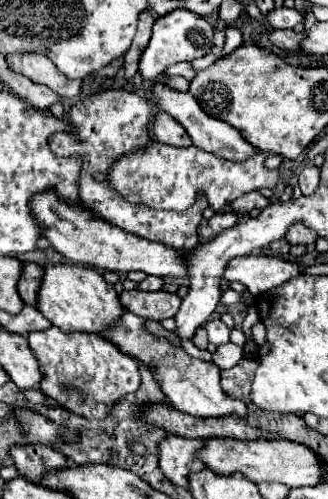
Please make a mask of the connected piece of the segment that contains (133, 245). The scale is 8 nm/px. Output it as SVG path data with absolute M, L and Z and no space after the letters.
M52 191L34 195L32 199L32 213L38 217L42 225L46 225L46 239L54 245L58 253L62 253L72 263L82 263L98 269L108 271L146 271L148 275L158 277L184 277L186 275L186 261L182 249L172 249L162 243L148 241L144 237L132 235L116 225L104 223L100 219L94 219L86 215L86 211L68 205L58 203L56 195Z

